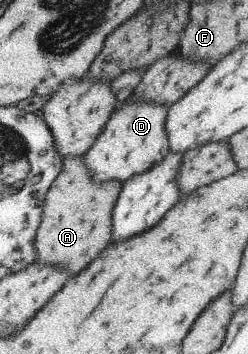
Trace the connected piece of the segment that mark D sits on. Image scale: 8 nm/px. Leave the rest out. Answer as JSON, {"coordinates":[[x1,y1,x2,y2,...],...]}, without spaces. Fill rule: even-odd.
{"coordinates":[[127,99,117,104,117,107,103,124,103,130,85,152,84,164,93,182,125,182,139,172,147,172,153,164,163,160,169,149,167,134,165,134,165,118,169,105,155,102,127,102]]}

